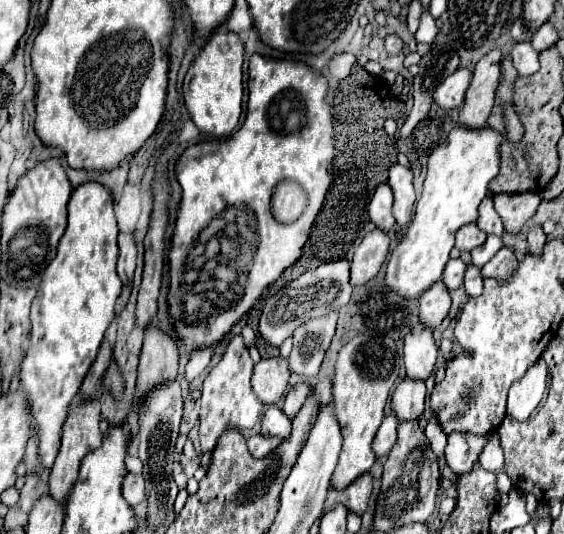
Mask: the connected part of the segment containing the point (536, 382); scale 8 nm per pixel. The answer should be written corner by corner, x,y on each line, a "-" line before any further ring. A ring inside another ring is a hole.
542,359
536,361
536,365
532,365
528,369
528,373
516,381
508,393
508,411
506,415
512,417
514,421
526,421
532,411
538,407
544,389
546,389
546,363

